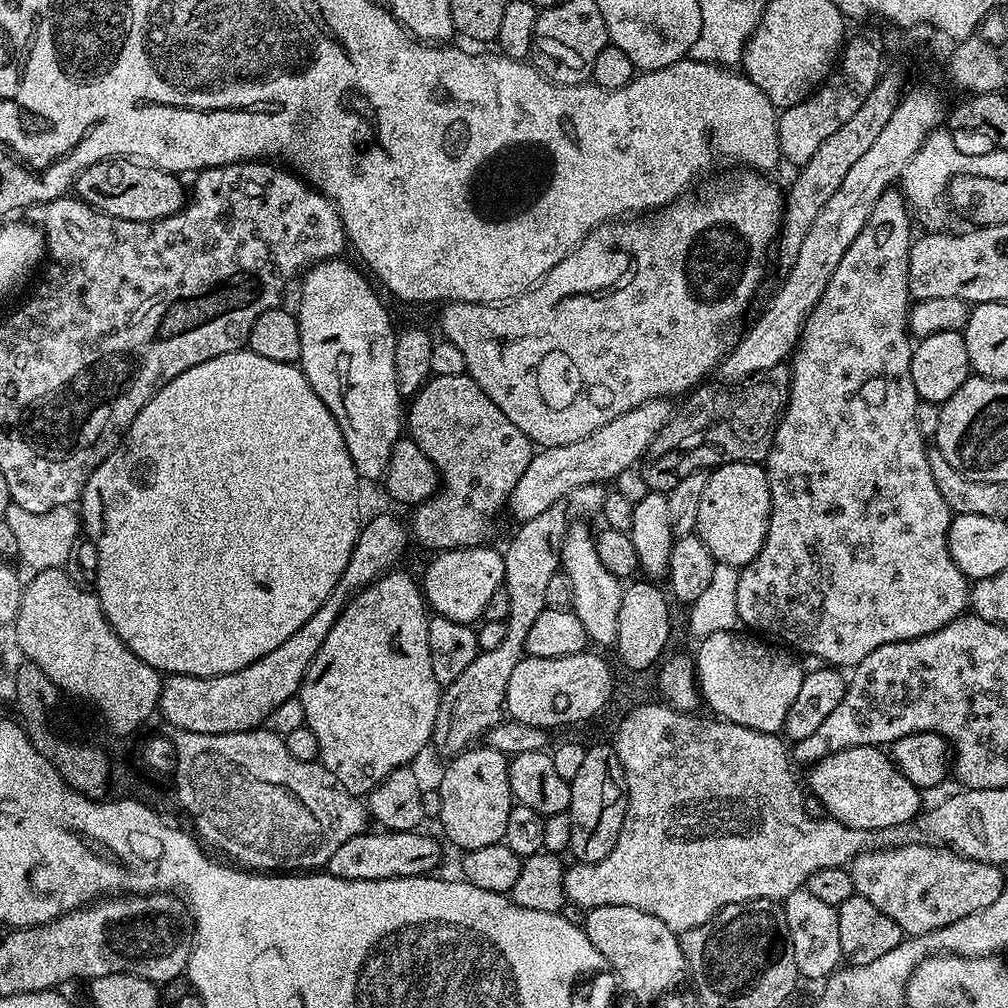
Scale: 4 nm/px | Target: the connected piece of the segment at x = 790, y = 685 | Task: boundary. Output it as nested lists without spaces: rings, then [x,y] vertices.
[[[736,630],[715,632],[699,641],[700,649],[694,652],[694,663],[703,703],[706,708],[708,704],[707,711],[713,717],[746,726],[750,730],[779,733],[786,722],[786,714],[790,714],[790,706],[798,695],[798,689],[802,687],[805,669],[800,669],[795,655],[763,639],[751,635],[739,636],[738,633]]]

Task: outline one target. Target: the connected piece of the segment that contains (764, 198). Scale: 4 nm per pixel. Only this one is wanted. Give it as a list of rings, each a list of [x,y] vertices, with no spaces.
[[[740,170],[737,176],[732,176],[729,180],[716,180],[713,184],[708,184],[701,190],[700,196],[696,196],[693,200],[689,198],[681,198],[672,201],[667,208],[661,208],[653,211],[651,214],[645,215],[643,218],[624,218],[619,222],[609,222],[600,225],[599,228],[593,230],[583,242],[568,253],[566,258],[562,258],[562,262],[558,262],[558,266],[554,266],[554,270],[550,270],[542,279],[532,285],[527,292],[523,292],[521,296],[514,296],[511,300],[497,302],[494,304],[471,304],[470,302],[448,302],[443,305],[444,308],[440,312],[440,328],[443,339],[454,342],[454,346],[458,346],[458,351],[462,353],[462,358],[466,358],[466,373],[472,377],[474,383],[477,384],[490,398],[490,402],[494,402],[494,406],[498,406],[498,410],[502,410],[502,414],[506,414],[506,418],[510,418],[510,422],[514,422],[514,426],[518,426],[518,430],[522,430],[522,434],[526,434],[526,438],[531,440],[533,445],[540,448],[553,448],[554,446],[570,446],[570,442],[578,442],[582,438],[586,438],[586,434],[594,434],[594,430],[598,430],[598,426],[606,426],[606,422],[614,422],[614,418],[618,418],[622,414],[626,414],[630,410],[634,410],[638,406],[642,406],[651,400],[668,400],[672,396],[683,397],[685,394],[691,393],[693,389],[701,383],[703,376],[708,376],[717,371],[718,365],[725,356],[728,355],[730,349],[735,345],[738,339],[738,331],[736,332],[736,323],[743,318],[748,312],[748,307],[752,304],[752,299],[756,296],[756,291],[760,288],[760,283],[764,280],[764,275],[768,272],[768,258],[770,262],[770,253],[774,248],[774,241],[780,234],[781,221],[784,219],[785,197],[780,194],[779,190],[767,180],[767,175],[761,174],[756,170]]]

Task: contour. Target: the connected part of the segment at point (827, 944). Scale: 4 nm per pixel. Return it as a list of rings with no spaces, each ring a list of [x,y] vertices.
[[[807,886],[794,890],[782,901],[786,926],[790,930],[790,946],[794,946],[794,962],[806,981],[823,982],[842,964],[842,942],[838,935],[838,914],[834,906],[810,894]]]

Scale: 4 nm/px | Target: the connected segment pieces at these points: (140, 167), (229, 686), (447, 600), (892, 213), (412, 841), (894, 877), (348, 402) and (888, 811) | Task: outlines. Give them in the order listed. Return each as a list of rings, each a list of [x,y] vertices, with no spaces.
[[[113,158],[86,166],[86,170],[76,175],[74,192],[91,208],[108,216],[134,222],[150,222],[172,216],[186,207],[186,184],[184,188],[180,180],[183,179],[177,173],[164,172],[150,164],[131,158]]]
[[[388,512],[374,517],[369,524],[367,521],[360,529],[356,545],[350,554],[350,562],[346,562],[346,570],[342,570],[342,578],[338,578],[338,586],[334,586],[330,598],[326,598],[326,602],[322,602],[322,606],[318,606],[318,610],[314,610],[314,618],[310,618],[310,622],[306,622],[306,626],[294,630],[294,634],[290,634],[290,638],[286,638],[286,642],[282,642],[282,646],[278,646],[278,650],[270,650],[270,654],[258,658],[258,662],[254,662],[234,674],[222,674],[221,676],[169,675],[160,686],[159,715],[164,715],[165,722],[172,728],[181,728],[198,734],[251,732],[252,729],[261,727],[269,716],[274,714],[274,710],[278,706],[299,693],[314,654],[318,654],[322,642],[326,642],[326,634],[330,634],[330,626],[334,626],[334,622],[342,614],[342,610],[347,606],[353,593],[375,580],[385,570],[395,569],[399,565],[396,563],[403,558],[404,551],[408,548],[408,540],[410,544],[409,525],[405,521],[403,524],[398,517],[391,516]]]
[[[477,546],[475,548],[450,548],[440,550],[428,564],[428,569],[424,572],[422,579],[422,591],[427,607],[435,615],[445,616],[454,622],[475,625],[481,619],[486,610],[486,602],[490,602],[490,597],[498,591],[504,583],[504,554],[498,547]]]
[[[896,186],[885,189],[878,202],[874,202],[874,210],[870,210],[866,226],[862,226],[858,238],[854,238],[842,262],[838,262],[838,270],[834,270],[822,298],[804,323],[800,342],[790,357],[788,398],[780,423],[776,426],[774,442],[766,461],[772,503],[768,536],[764,539],[762,550],[758,550],[753,560],[740,569],[738,578],[738,614],[741,625],[753,628],[748,629],[753,633],[763,634],[765,637],[773,636],[768,638],[773,641],[781,640],[776,642],[781,645],[789,644],[784,645],[789,649],[797,648],[792,649],[797,653],[805,652],[808,656],[817,656],[820,659],[817,661],[840,670],[855,668],[858,662],[862,662],[862,658],[866,658],[866,654],[870,654],[870,650],[878,650],[878,646],[883,644],[922,638],[946,626],[952,620],[957,620],[970,608],[970,581],[962,574],[962,570],[958,570],[958,566],[954,566],[954,558],[950,558],[948,549],[948,531],[954,513],[949,508],[946,498],[942,498],[942,490],[938,490],[934,474],[930,474],[926,438],[918,430],[918,397],[914,390],[914,378],[910,378],[910,362],[914,347],[908,330],[908,259],[914,243],[911,219],[913,220],[910,205],[904,199],[903,191]]]
[[[365,830],[351,836],[334,854],[330,854],[326,865],[327,875],[343,880],[393,880],[399,876],[428,876],[440,864],[440,844],[432,836],[423,836],[423,831],[390,832],[387,830]]]
[[[905,842],[886,848],[874,848],[871,852],[855,856],[850,871],[856,895],[866,898],[866,902],[871,902],[873,906],[878,906],[882,914],[894,918],[894,922],[898,922],[898,926],[909,937],[933,932],[942,926],[958,922],[958,918],[966,918],[966,914],[986,910],[986,906],[990,906],[1006,887],[1006,880],[1000,873],[1003,871],[997,865],[959,856],[951,848],[931,842]]]
[[[333,258],[330,260],[321,260],[311,265],[311,267],[303,273],[302,279],[299,281],[299,284],[301,283],[300,305],[294,308],[294,315],[298,322],[298,330],[302,338],[302,354],[298,361],[298,367],[310,382],[314,394],[318,394],[318,398],[322,398],[326,410],[330,410],[330,414],[334,414],[334,418],[338,422],[338,426],[344,435],[346,450],[350,450],[350,458],[356,467],[357,477],[364,482],[367,482],[367,480],[376,480],[376,482],[380,482],[383,481],[384,472],[387,470],[388,464],[392,460],[392,447],[402,436],[402,404],[400,408],[402,397],[400,395],[400,387],[396,381],[396,371],[394,370],[394,346],[396,345],[397,333],[395,331],[392,332],[392,320],[388,317],[388,312],[384,309],[383,302],[376,297],[375,290],[368,285],[369,277],[365,275],[359,267],[357,268],[358,269],[352,264],[347,264],[344,258]]]
[[[854,746],[853,748],[843,748],[811,765],[807,772],[807,791],[811,795],[816,796],[818,802],[822,802],[822,806],[826,806],[828,816],[831,819],[842,822],[851,828],[857,828],[858,830],[882,830],[883,828],[893,828],[899,824],[911,824],[922,811],[922,805],[920,805],[921,789],[914,787],[896,769],[896,764],[892,761],[891,755],[883,747]]]

